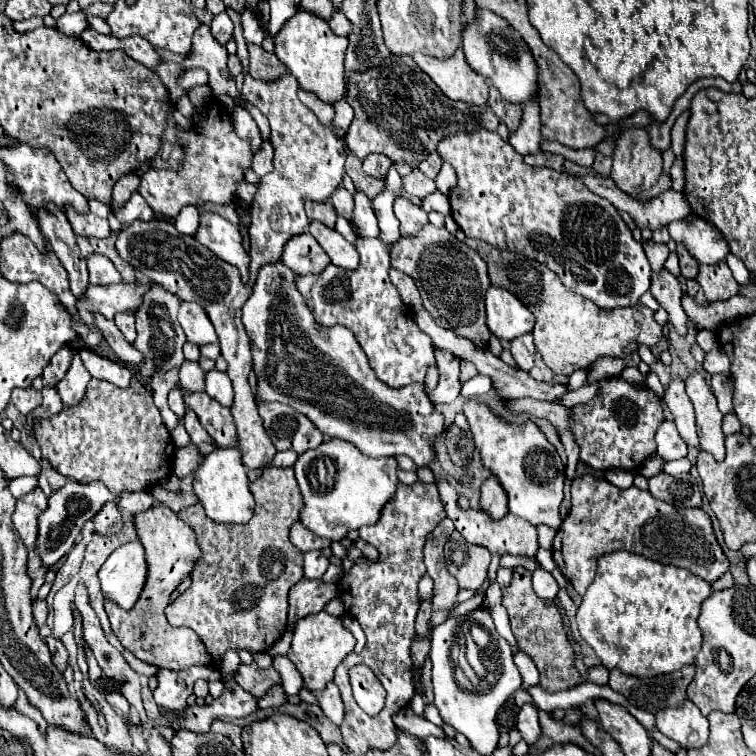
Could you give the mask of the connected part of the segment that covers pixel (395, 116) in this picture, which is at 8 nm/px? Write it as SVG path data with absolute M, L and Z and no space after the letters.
M393 54L383 60L383 64L363 74L351 74L345 100L355 110L345 144L361 160L379 152L389 156L393 162L405 162L415 168L435 152L443 136L473 132L475 128L497 132L503 140L509 140L507 126L491 112L489 106L451 102L443 92L439 92L439 88L435 88L435 84L431 84L431 78L413 62L411 56Z

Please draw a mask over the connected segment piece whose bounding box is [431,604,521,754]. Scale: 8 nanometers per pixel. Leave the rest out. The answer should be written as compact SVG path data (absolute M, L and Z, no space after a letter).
M481 604L479 608L471 610L467 614L467 620L475 620L477 624L481 624L497 642L497 648L501 652L501 676L497 680L497 684L485 692L485 694L473 694L473 692L465 692L459 688L457 680L455 680L455 672L449 664L449 640L453 640L455 636L455 616L453 618L447 618L443 624L439 624L435 630L433 630L433 638L431 638L431 662L433 662L433 688L435 688L435 706L439 708L445 724L451 724L457 732L465 734L469 738L469 742L473 744L473 748L479 752L479 754L491 754L497 746L497 740L499 740L499 728L495 724L495 716L497 716L499 710L503 704L515 694L515 691L521 688L521 677L517 666L511 656L511 646L509 642L497 634L495 630L495 624L493 624L493 618L491 614L487 612L487 608Z

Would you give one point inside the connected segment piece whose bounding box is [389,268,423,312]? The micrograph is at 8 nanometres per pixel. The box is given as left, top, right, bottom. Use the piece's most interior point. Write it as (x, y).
(406, 286)

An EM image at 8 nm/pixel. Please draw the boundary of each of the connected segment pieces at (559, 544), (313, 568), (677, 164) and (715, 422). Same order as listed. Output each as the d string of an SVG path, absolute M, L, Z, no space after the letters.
M589 474L571 482L571 496L573 504L569 516L563 520L553 540L553 558L581 596L595 576L597 558L617 550L641 556L645 556L647 550L649 560L687 568L707 582L715 582L729 568L729 560L715 540L711 520L701 508L677 510L671 504L653 498L647 490L635 486L621 490L605 478L593 478Z
M313 550L305 554L305 578L321 578L327 566L329 566L329 560L321 552Z
M676 158L670 170L670 177L672 180L672 189L677 192L684 190L684 162L682 158Z
M697 372L687 378L685 386L687 386L687 394L695 406L701 448L711 452L715 456L715 460L721 462L725 458L725 434L721 430L723 414L717 408L717 398L711 392L705 378Z

